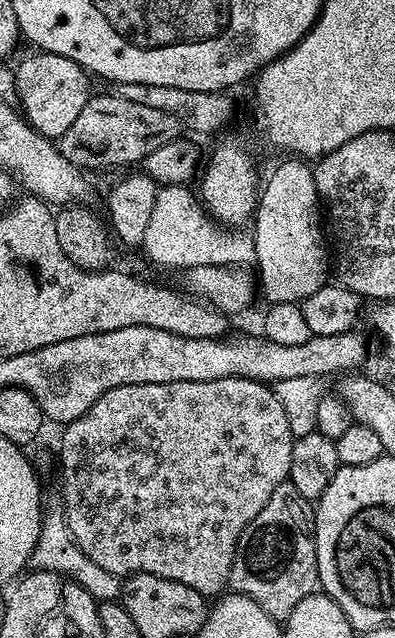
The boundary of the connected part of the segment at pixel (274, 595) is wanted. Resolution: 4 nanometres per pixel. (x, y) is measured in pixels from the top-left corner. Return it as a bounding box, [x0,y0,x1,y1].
[229,481,319,621]

